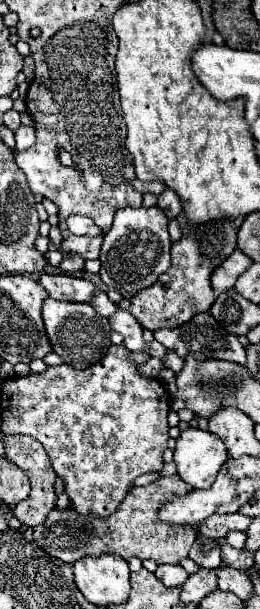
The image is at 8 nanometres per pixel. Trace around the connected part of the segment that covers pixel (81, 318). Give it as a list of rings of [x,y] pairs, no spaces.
[[[48,297],[42,303],[42,319],[54,353],[62,357],[62,363],[72,365],[78,371],[86,369],[90,361],[96,361],[110,347],[108,319],[100,317],[88,303],[62,303]]]

